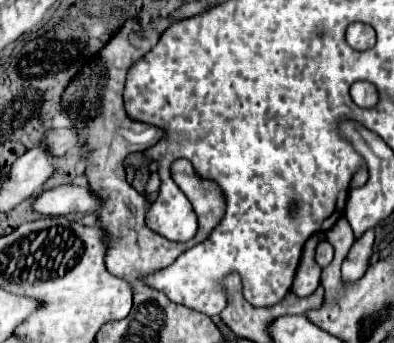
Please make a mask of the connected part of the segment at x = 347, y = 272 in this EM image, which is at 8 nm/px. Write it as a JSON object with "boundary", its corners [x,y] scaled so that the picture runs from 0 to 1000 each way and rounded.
{"boundary":[[[934,671],[914,700],[898,706],[883,752],[868,770],[868,822],[904,822],[924,805],[939,758],[944,723],[944,671]]]}

